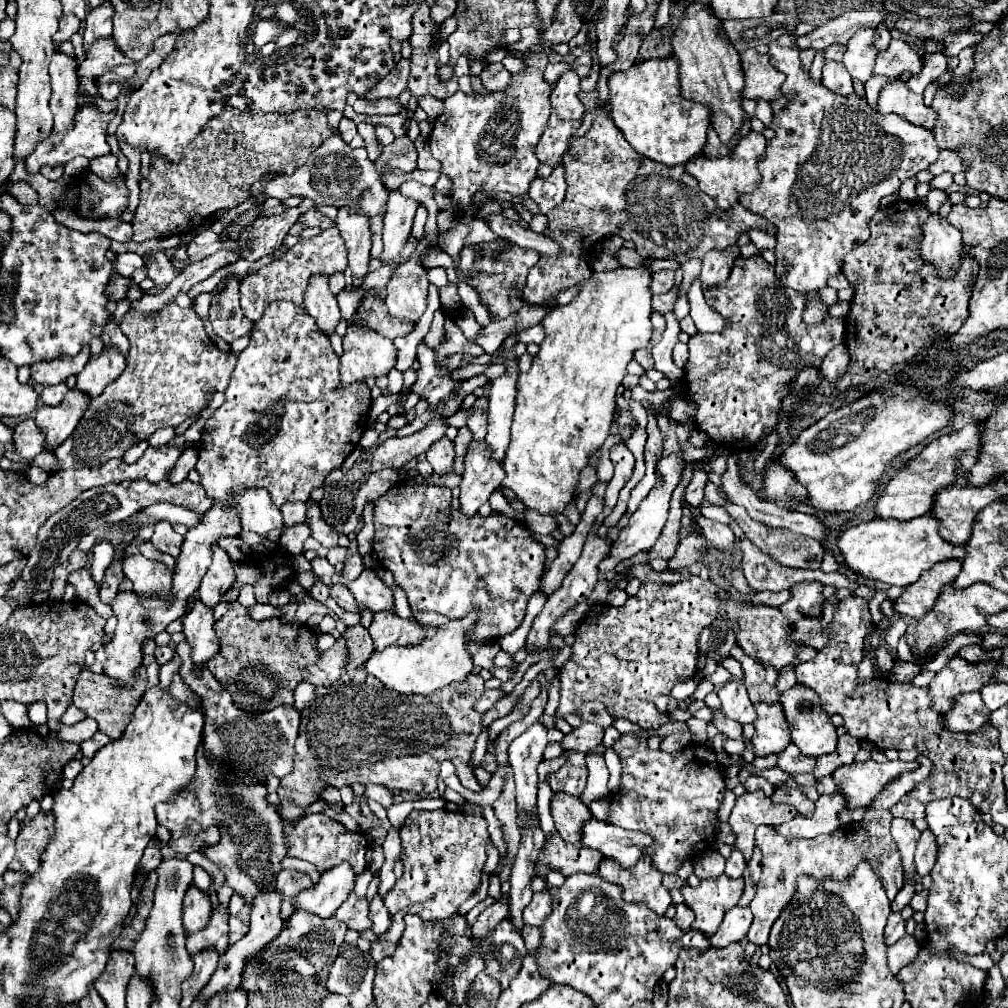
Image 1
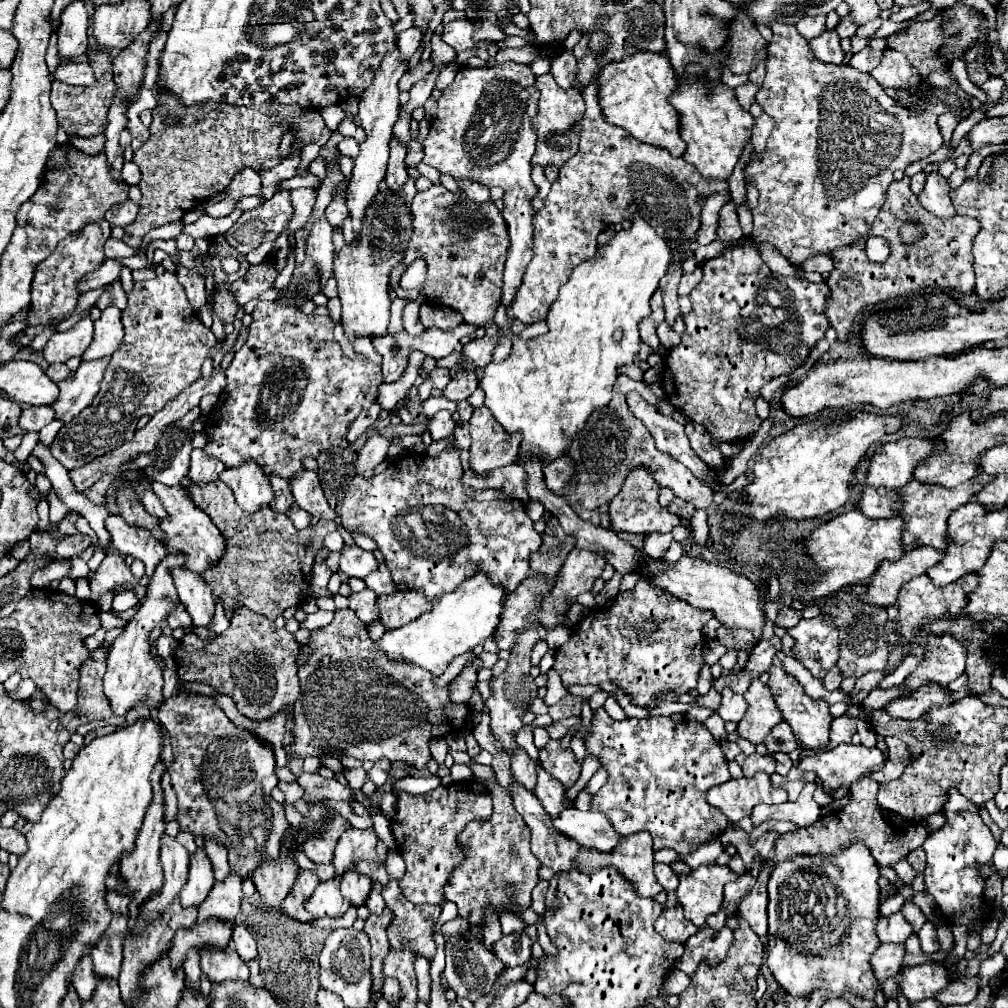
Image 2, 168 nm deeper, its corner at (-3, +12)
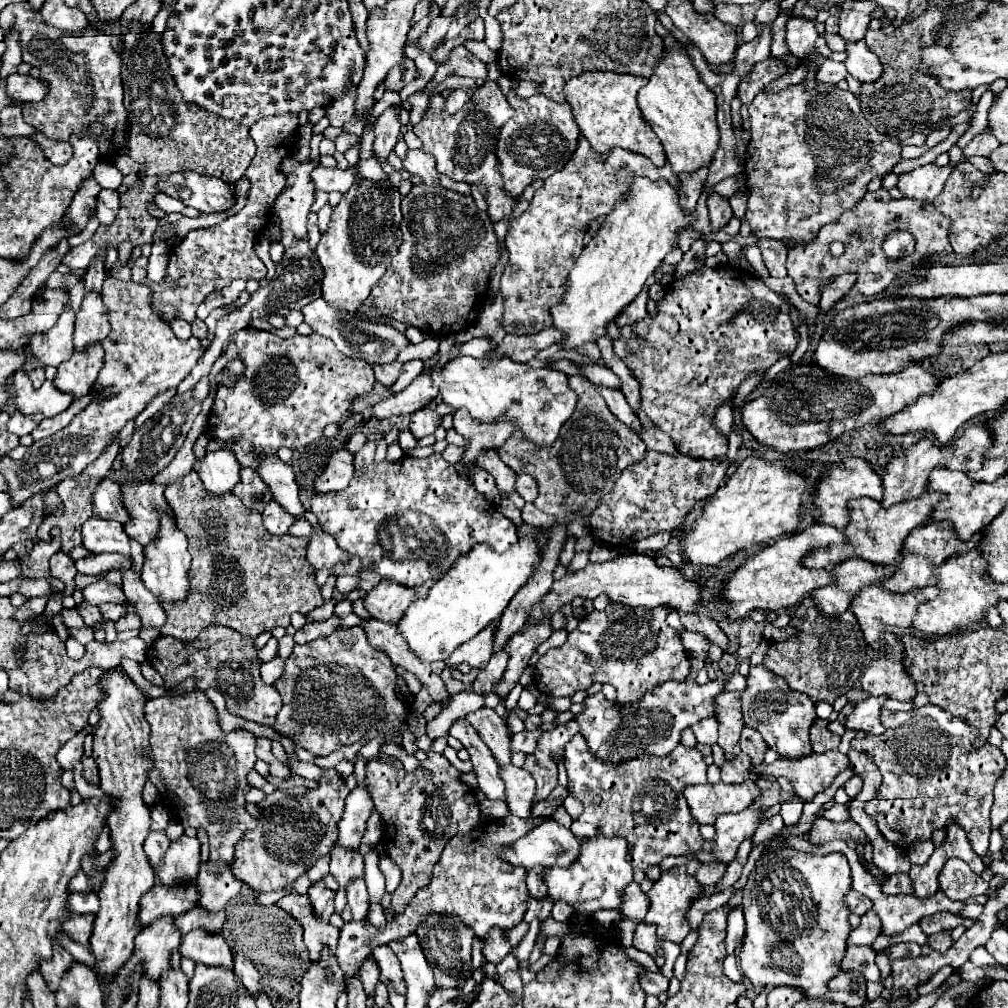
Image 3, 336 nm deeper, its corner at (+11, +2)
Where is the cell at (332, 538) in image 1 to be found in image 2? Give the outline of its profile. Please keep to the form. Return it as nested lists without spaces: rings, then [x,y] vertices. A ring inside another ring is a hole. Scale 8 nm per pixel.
[[[300,470],[296,476],[292,476],[290,490],[292,490],[296,504],[302,510],[310,512],[314,518],[336,520],[336,512],[328,506],[314,470]]]

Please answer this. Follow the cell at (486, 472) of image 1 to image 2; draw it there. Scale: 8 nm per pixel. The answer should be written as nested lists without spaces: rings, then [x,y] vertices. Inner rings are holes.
[[[480,406],[472,412],[470,434],[470,466],[474,472],[482,474],[516,462],[520,436],[508,436],[508,432],[494,420],[486,406]]]

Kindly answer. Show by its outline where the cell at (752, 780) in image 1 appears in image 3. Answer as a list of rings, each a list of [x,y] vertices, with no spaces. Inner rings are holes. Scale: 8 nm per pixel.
[[[738,754],[734,760],[726,762],[720,770],[722,770],[722,782],[728,784],[742,784],[746,780],[756,780],[756,774],[752,772],[752,760],[746,754]]]

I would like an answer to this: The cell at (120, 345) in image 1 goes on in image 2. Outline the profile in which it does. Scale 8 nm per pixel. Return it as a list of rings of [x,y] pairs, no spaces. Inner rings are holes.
[[[114,280],[112,284],[108,284],[106,290],[102,292],[102,296],[96,302],[98,308],[108,308],[112,304],[116,304],[118,308],[126,308],[126,292],[120,286],[120,280]]]

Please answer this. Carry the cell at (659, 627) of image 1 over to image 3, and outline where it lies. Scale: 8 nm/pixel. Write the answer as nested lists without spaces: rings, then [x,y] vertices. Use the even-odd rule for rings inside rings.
[[[616,602],[608,604],[606,610],[602,612],[594,610],[592,614],[580,620],[576,630],[568,632],[568,638],[562,646],[552,648],[544,656],[540,656],[538,664],[534,666],[536,688],[550,698],[560,698],[560,696],[572,698],[578,690],[588,690],[594,682],[600,682],[600,684],[612,684],[616,688],[620,704],[632,704],[666,680],[678,680],[678,682],[686,680],[692,670],[690,658],[682,646],[680,632],[668,626],[666,622],[668,612],[670,610],[666,608],[642,610],[642,608],[630,608],[626,604],[616,604]]]

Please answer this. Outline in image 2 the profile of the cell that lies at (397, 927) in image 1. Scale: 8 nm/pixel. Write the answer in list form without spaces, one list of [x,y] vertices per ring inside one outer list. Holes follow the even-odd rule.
[[[384,908],[382,914],[370,914],[368,920],[366,920],[366,926],[364,926],[364,932],[368,934],[370,938],[370,944],[372,944],[372,994],[380,992],[382,988],[382,960],[386,958],[388,950],[390,950],[390,944],[388,944],[388,938],[386,938],[386,928],[388,924],[392,922],[392,910],[390,908]]]

